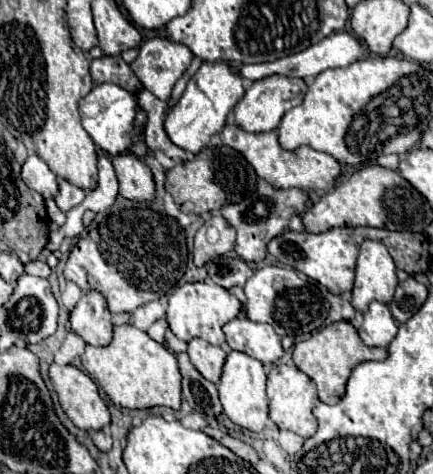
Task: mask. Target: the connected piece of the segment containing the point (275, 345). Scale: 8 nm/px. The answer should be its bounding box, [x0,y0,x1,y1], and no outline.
[224,314,284,364]

